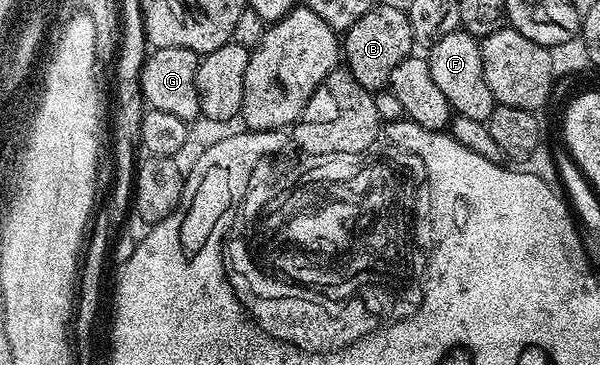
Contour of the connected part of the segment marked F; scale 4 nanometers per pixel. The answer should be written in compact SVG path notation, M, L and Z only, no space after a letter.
M458 28L438 39L435 45L430 47L427 63L429 72L433 72L433 81L437 88L441 88L445 100L449 100L456 115L470 116L472 120L487 122L497 103L493 92L489 92L489 84L485 84L480 45L480 39Z

